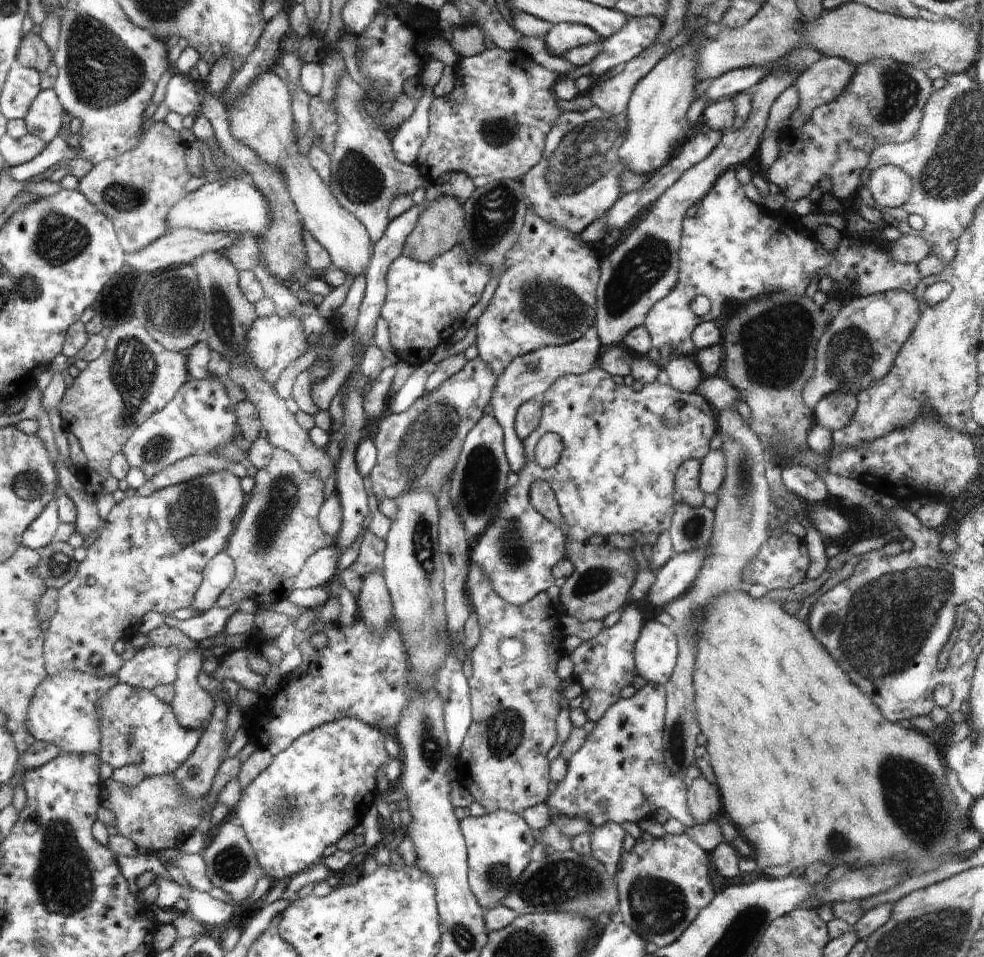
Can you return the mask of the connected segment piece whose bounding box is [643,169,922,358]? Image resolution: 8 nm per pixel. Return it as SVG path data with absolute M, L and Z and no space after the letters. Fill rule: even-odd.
M728 169L725 170L719 177L718 180L714 183L714 186L708 191L708 194L704 196L702 200L698 202L698 209L696 210L696 214L693 217L684 217L681 224L681 245L679 246L679 279L678 284L672 289L672 292L668 293L668 296L665 296L662 300L659 300L657 303L654 303L654 306L648 311L648 314L645 318L645 323L643 324L647 331L649 332L652 347L660 348L664 346L664 344L670 344L674 348L674 352L676 355L690 355L696 358L696 354L698 352L693 340L691 339L691 334L693 330L698 326L701 322L704 321L713 321L716 319L721 319L732 316L732 312L734 312L734 308L740 304L740 306L746 304L747 302L752 301L752 298L756 300L760 298L762 295L766 295L766 292L781 292L788 293L791 295L798 294L798 296L804 296L806 294L806 288L810 282L812 282L812 278L818 277L821 279L823 276L830 276L834 282L834 292L836 292L836 288L840 288L840 290L846 290L846 288L852 288L852 286L862 286L862 294L864 296L870 296L870 294L874 294L874 292L888 292L893 290L913 292L915 288L918 286L920 279L922 278L922 274L918 271L917 265L914 263L903 263L899 260L896 260L890 252L884 252L884 250L880 250L880 248L876 248L876 246L862 246L858 240L852 240L852 238L848 238L844 232L842 232L842 239L838 243L838 246L834 248L833 252L829 252L828 250L822 247L820 241L816 238L812 238L812 234L808 229L804 228L804 225L800 222L801 218L797 214L794 213L785 213L784 210L773 212L772 210L768 210L764 206L757 205L753 200L748 199L746 195L744 195L744 181L745 176L743 175L741 169ZM696 296L706 296L708 300L711 302L710 311L703 315L696 315L692 309L690 309L690 304L692 304L692 300L696 298Z

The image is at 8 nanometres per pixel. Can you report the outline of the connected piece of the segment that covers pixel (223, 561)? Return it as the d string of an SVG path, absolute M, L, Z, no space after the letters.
M225 550L208 561L204 569L203 586L189 606L194 610L195 616L206 613L216 604L217 598L228 588L234 575L234 563Z

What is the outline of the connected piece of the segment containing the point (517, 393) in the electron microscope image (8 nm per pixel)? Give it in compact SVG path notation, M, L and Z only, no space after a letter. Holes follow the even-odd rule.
M592 325L579 339L571 343L558 346L548 345L529 352L527 355L516 357L496 378L496 390L492 393L491 398L491 405L494 408L492 416L503 428L505 453L512 471L518 474L525 465L523 442L515 431L515 416L520 405L530 399L542 396L558 377L564 375L580 376L587 373L594 365L598 365L603 349L604 346L597 333L597 326ZM528 364L534 364L532 370L528 370Z

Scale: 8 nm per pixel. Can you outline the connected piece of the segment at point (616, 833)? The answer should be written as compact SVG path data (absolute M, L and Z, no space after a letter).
M607 822L597 826L591 832L591 855L604 866L606 864L620 864L622 844L626 832L615 822Z

